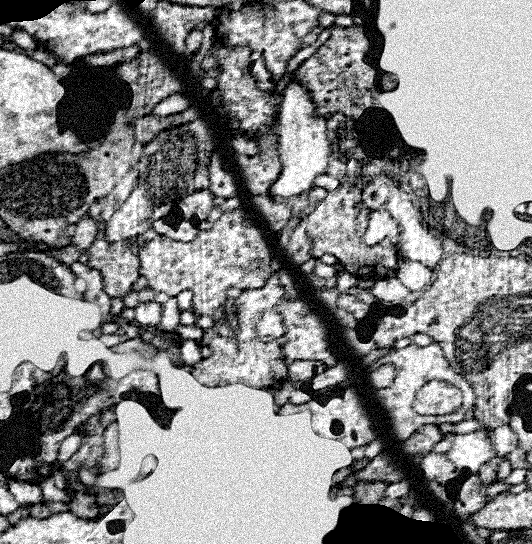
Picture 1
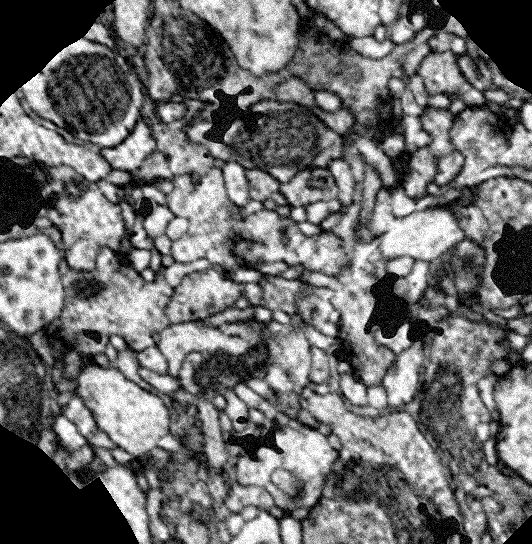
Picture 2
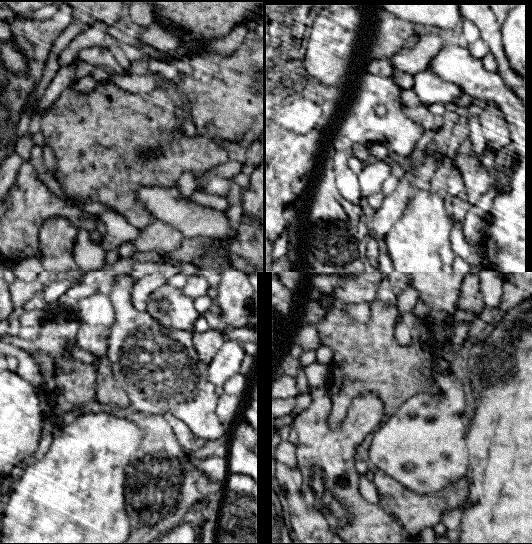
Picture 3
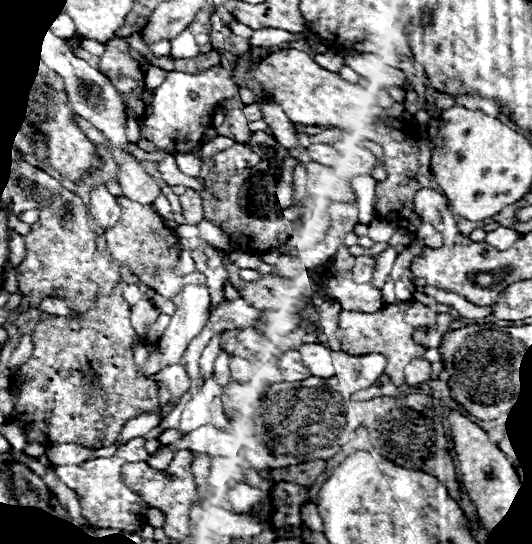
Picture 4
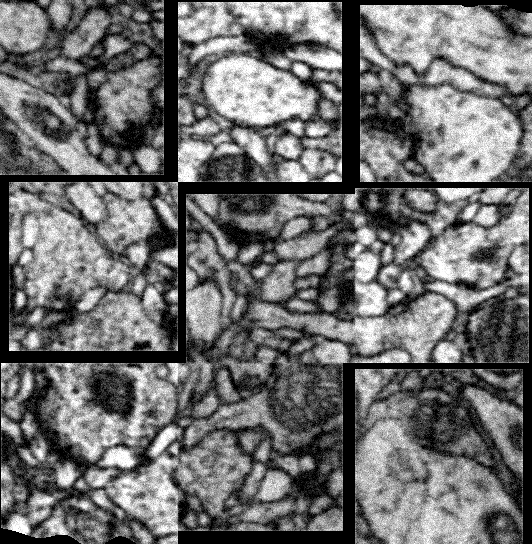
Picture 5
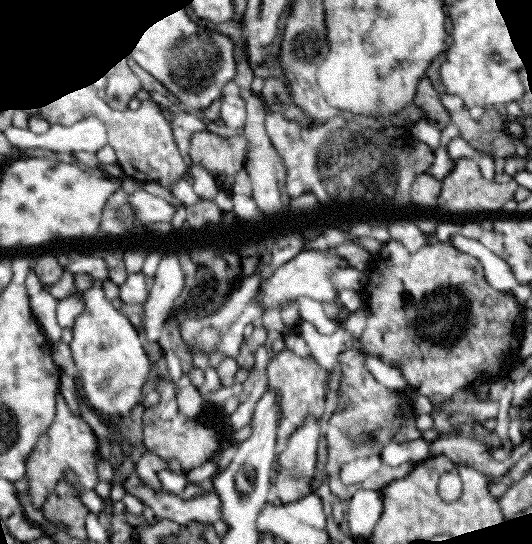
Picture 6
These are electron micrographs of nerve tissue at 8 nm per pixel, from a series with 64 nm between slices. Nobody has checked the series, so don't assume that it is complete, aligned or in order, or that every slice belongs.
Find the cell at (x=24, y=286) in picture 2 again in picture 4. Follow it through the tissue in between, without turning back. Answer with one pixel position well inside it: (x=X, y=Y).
(x=483, y=164)

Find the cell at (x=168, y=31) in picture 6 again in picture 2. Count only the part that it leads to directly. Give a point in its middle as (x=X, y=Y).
(x=88, y=91)

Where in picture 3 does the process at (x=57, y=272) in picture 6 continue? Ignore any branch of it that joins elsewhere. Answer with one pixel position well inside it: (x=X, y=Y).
(x=471, y=300)

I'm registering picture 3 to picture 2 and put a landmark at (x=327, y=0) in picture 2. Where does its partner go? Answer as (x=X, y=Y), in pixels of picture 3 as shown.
(x=20, y=430)

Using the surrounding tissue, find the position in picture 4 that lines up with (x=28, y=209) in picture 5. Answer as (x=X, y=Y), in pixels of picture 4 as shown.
(x=40, y=188)

